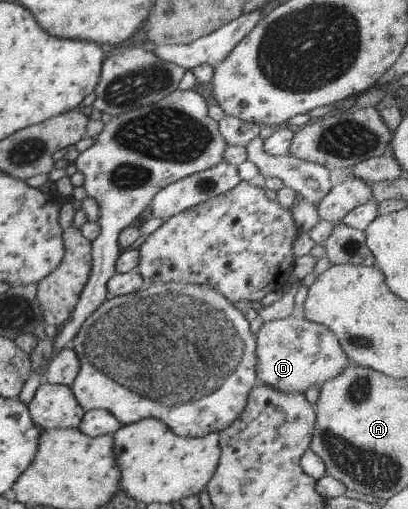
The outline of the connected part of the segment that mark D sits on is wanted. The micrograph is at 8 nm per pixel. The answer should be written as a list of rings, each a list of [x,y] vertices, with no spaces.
[[[304,317],[274,319],[263,322],[254,335],[255,373],[258,383],[285,394],[303,394],[309,387],[319,389],[326,381],[337,377],[348,365],[336,335],[317,322]]]

